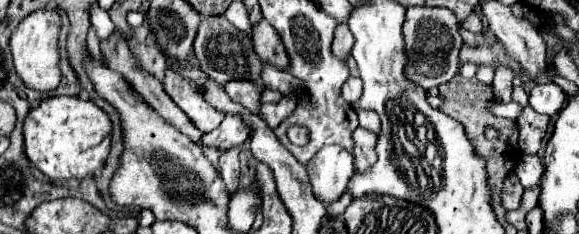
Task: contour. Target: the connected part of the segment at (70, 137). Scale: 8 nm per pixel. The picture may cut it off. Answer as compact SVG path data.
M76 96L46 98L36 108L32 108L24 120L24 154L30 160L30 164L44 176L48 176L52 182L64 182L70 178L82 180L90 176L96 168L102 168L102 160L106 160L106 154L90 154L90 148L98 146L104 138L108 138L110 132L112 132L110 118L106 116L106 112L100 112L100 108L94 102L80 100Z

